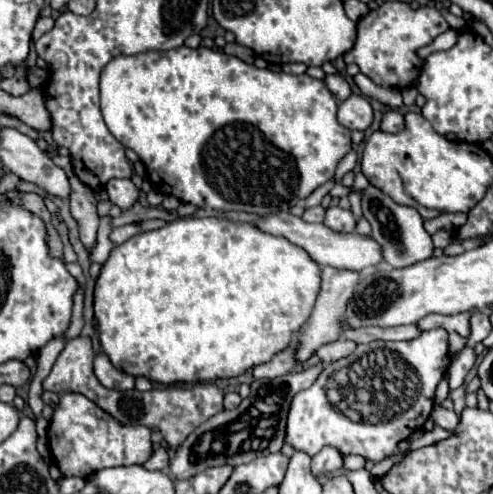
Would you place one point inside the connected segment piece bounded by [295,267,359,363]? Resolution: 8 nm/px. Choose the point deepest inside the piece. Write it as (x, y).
(324, 325)

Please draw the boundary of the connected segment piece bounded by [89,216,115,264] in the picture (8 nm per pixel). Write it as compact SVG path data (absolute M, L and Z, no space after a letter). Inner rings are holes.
M110 216L100 218L97 233L97 243L89 255L89 260L92 263L103 264L108 259L113 247L115 247L115 245L109 239L109 235L112 230L110 222Z

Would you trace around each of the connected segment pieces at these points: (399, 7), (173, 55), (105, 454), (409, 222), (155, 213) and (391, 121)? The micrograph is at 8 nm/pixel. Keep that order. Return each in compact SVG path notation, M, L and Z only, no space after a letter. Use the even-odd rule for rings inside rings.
M385 1L381 7L369 11L357 23L357 47L343 55L343 61L357 63L361 73L367 75L381 87L387 89L407 89L413 87L421 69L423 59L417 51L423 45L429 45L439 33L447 31L449 25L441 11L435 7L419 7L413 9L405 1Z
M183 45L169 51L145 51L137 55L119 55L103 67L99 91L101 91L101 113L107 129L119 143L123 143L127 149L133 149L139 155L139 159L147 167L151 185L163 195L173 195L179 201L193 203L197 207L209 207L219 211L245 211L245 213L259 213L259 215L287 211L289 207L297 205L307 195L311 195L319 185L331 181L337 163L351 151L351 131L337 121L335 95L331 95L331 91L323 81L313 79L307 73L291 75L283 71L275 73L269 69L257 69L255 65L247 65L233 55L227 55L223 51L213 51L207 47L191 49Z
M63 393L49 421L47 441L55 465L63 477L89 477L105 467L145 463L153 455L151 429L145 425L125 425L79 393Z
M369 185L363 191L363 215L371 223L371 237L381 245L381 255L391 267L409 267L433 255L431 235L423 229L423 219L413 207L399 207L391 197Z
M137 201L133 205L133 209L131 211L125 211L121 217L115 217L113 219L113 227L123 227L123 225L127 225L127 223L131 223L131 221L139 221L139 219L169 219L169 213L167 211L163 211L163 209L145 209L140 201Z
M389 111L385 113L383 121L381 121L381 131L387 133L399 133L405 129L405 117L401 111Z

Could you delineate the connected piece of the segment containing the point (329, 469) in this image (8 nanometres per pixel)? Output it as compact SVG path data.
M325 447L323 451L319 451L319 455L315 455L311 459L311 473L313 477L321 477L325 473L335 473L341 469L341 455L333 449L333 447Z

